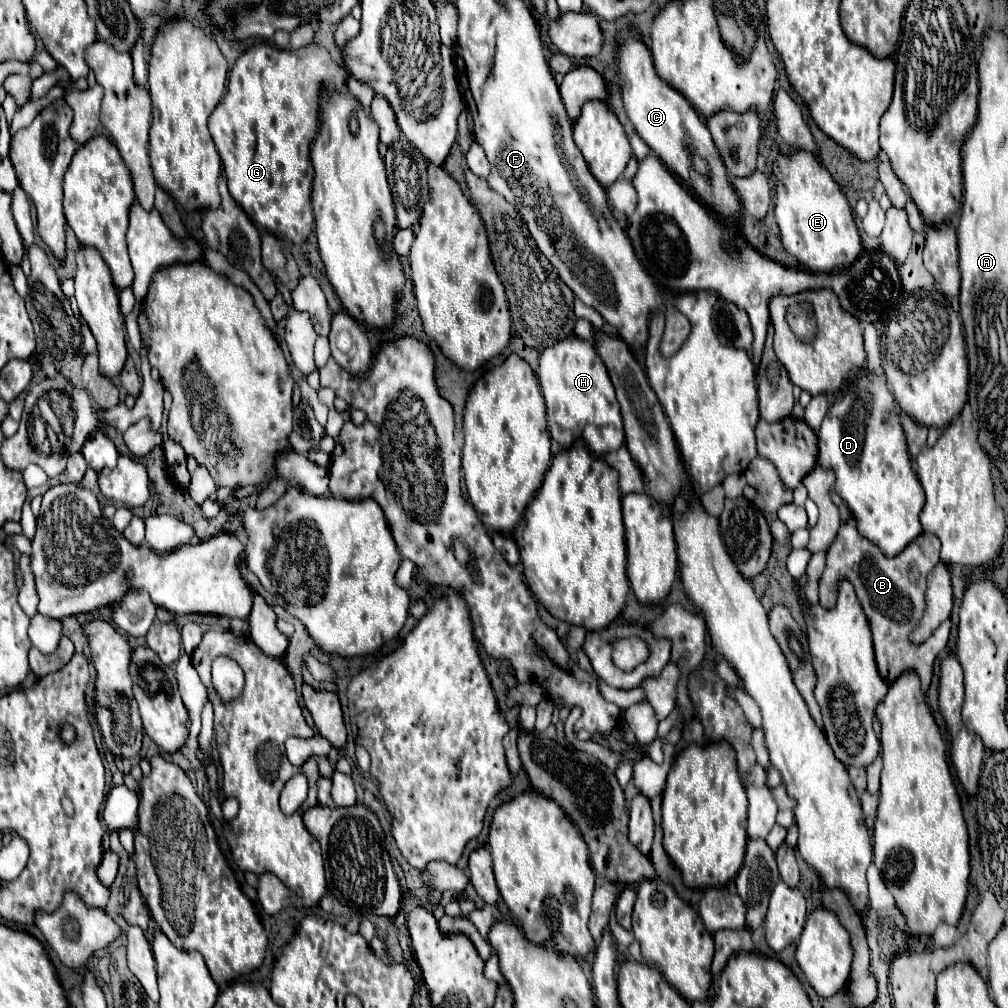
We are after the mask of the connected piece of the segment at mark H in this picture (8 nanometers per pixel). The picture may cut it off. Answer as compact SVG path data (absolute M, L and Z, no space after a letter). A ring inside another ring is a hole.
M570 337L544 349L540 355L538 383L546 399L550 435L564 449L568 449L574 439L584 439L592 455L602 457L624 445L624 427L614 385L596 347L586 339Z

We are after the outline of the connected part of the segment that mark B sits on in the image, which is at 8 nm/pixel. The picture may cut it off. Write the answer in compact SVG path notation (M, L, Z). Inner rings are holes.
M854 519L842 523L836 539L826 551L826 567L820 577L820 605L822 607L836 605L838 583L842 579L854 585L856 597L862 605L862 611L872 631L876 667L880 669L882 679L888 683L894 683L906 671L914 671L920 677L922 691L926 691L932 679L934 659L946 647L950 621L944 621L940 627L936 627L936 631L932 631L932 635L920 645L908 641L908 633L920 619L924 609L926 575L938 561L940 561L940 541L936 535L922 533L912 543L908 543L908 547L900 555L888 559L874 543L870 543L866 537L858 533Z

